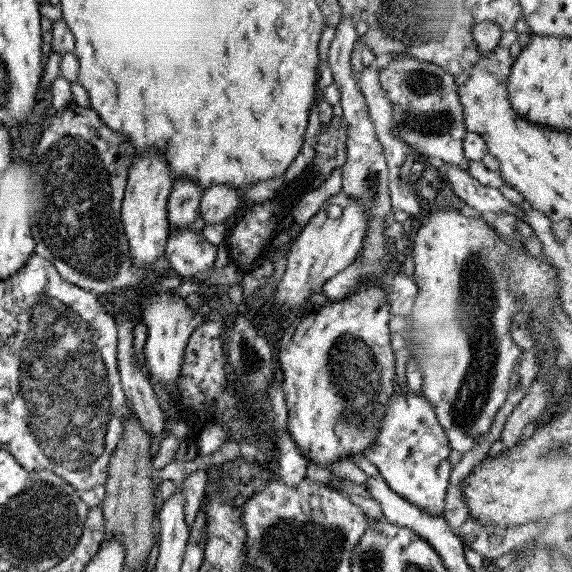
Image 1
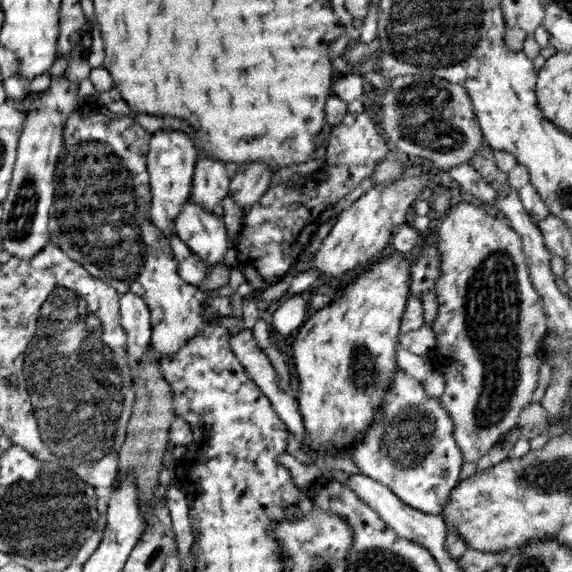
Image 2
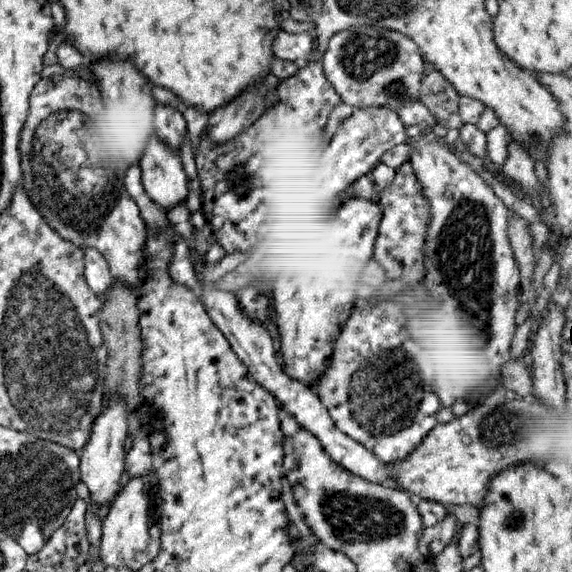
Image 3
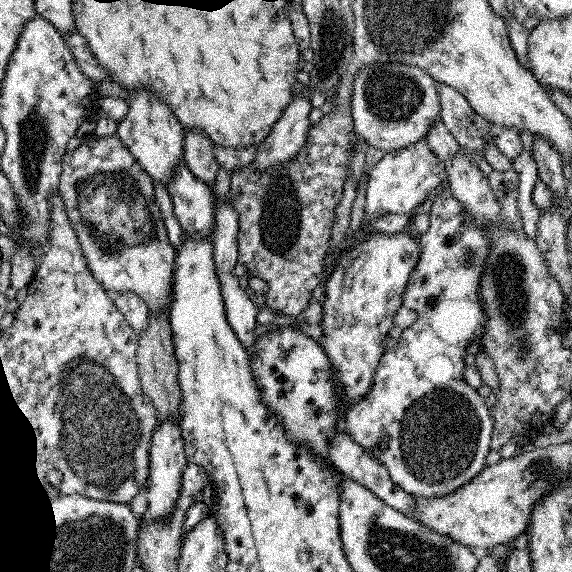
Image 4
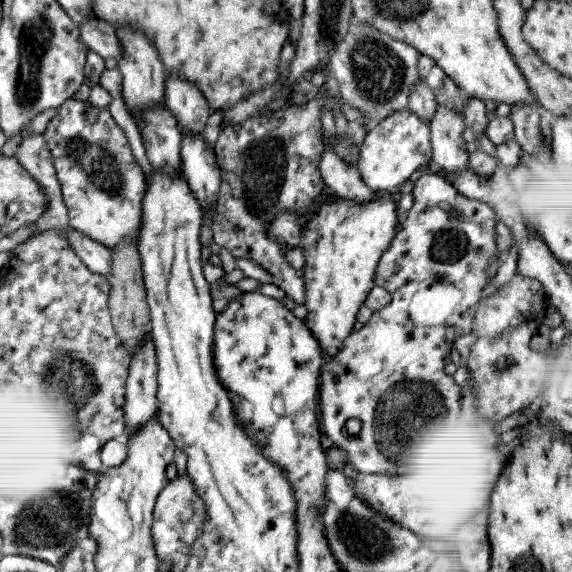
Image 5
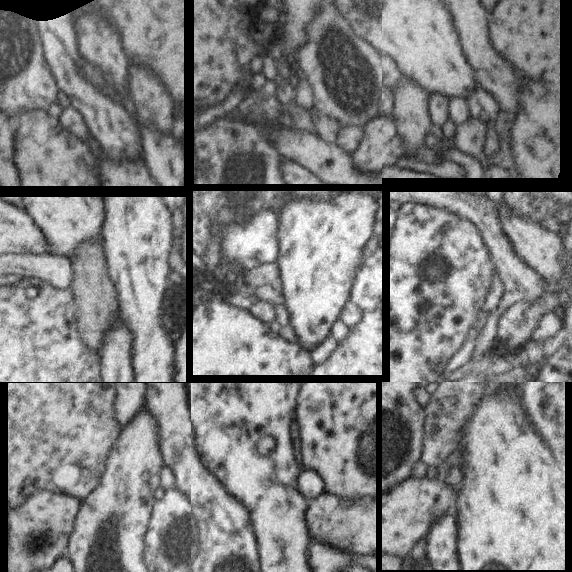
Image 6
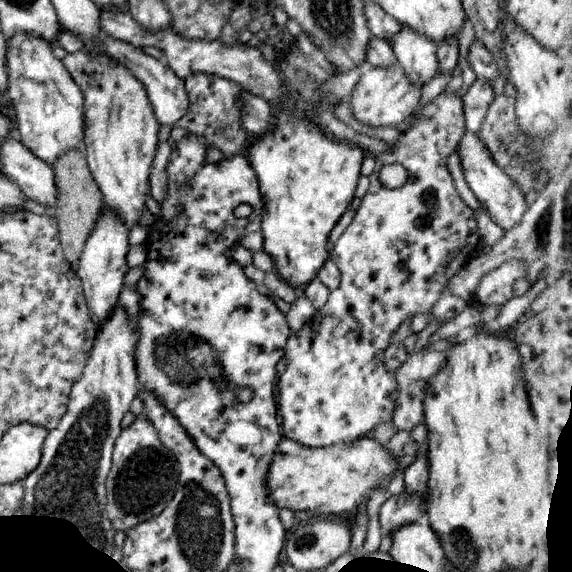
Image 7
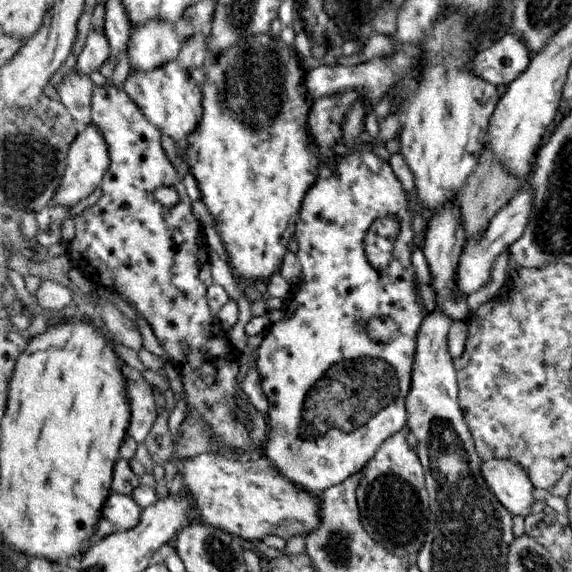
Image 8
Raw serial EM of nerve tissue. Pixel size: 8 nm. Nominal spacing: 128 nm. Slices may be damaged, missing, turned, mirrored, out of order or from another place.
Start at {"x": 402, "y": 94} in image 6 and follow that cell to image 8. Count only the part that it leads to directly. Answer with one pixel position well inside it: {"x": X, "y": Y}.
{"x": 148, "y": 48}

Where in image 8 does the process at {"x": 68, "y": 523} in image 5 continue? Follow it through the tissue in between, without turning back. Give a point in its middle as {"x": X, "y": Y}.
{"x": 506, "y": 480}

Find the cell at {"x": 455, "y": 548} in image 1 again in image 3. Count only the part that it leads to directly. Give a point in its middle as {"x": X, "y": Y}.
{"x": 252, "y": 345}

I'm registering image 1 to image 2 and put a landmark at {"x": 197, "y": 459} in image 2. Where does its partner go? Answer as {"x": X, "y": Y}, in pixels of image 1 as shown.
{"x": 191, "y": 455}

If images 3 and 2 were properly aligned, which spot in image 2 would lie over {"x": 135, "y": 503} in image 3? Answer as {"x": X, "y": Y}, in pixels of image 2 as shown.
{"x": 157, "y": 535}

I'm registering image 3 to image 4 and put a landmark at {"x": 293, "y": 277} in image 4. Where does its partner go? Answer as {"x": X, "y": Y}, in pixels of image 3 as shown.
{"x": 253, "y": 223}

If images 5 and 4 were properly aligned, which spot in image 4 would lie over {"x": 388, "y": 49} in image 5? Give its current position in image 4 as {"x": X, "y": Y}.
{"x": 397, "y": 67}

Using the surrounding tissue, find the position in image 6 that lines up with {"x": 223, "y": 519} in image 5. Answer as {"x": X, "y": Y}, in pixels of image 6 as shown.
{"x": 196, "y": 544}

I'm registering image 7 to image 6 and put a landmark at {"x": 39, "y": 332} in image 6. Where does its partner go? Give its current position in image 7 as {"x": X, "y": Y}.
{"x": 25, "y": 261}

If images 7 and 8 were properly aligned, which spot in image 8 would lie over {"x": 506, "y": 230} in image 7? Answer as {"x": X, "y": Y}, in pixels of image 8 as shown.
{"x": 46, "y": 237}

